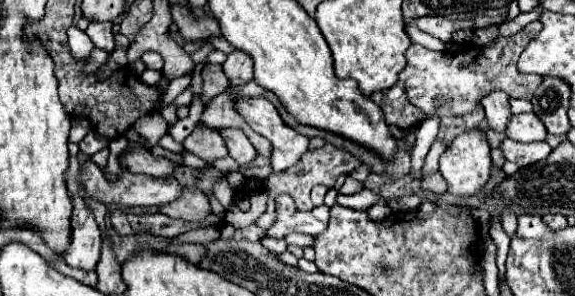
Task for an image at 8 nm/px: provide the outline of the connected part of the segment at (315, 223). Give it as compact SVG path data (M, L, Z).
M279 195L275 199L275 213L277 213L277 219L265 231L265 237L285 239L289 233L319 235L319 233L323 233L323 229L327 229L329 207L325 207L325 205L303 213L295 207L295 203L289 195Z

